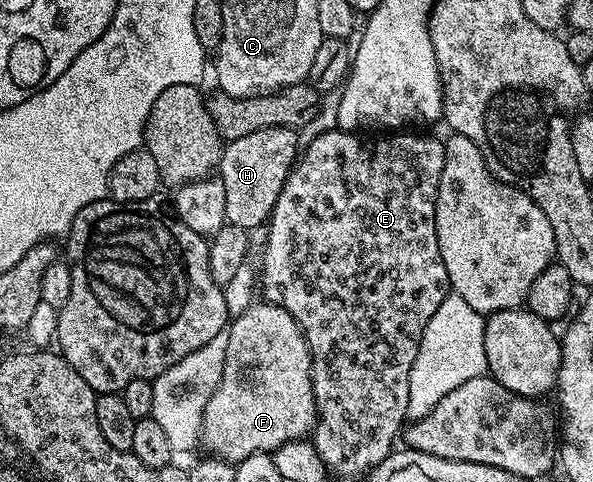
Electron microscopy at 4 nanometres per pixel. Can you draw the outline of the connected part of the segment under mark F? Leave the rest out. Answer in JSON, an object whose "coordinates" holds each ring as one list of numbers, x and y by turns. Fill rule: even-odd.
{"coordinates":[[254,303,247,311,232,318,227,329,227,359,223,359,223,379,207,411,203,411,200,444,206,454,238,462,247,455,272,453,288,441,308,438,317,424,317,404,313,394,313,360,309,344,295,319,278,305]]}

